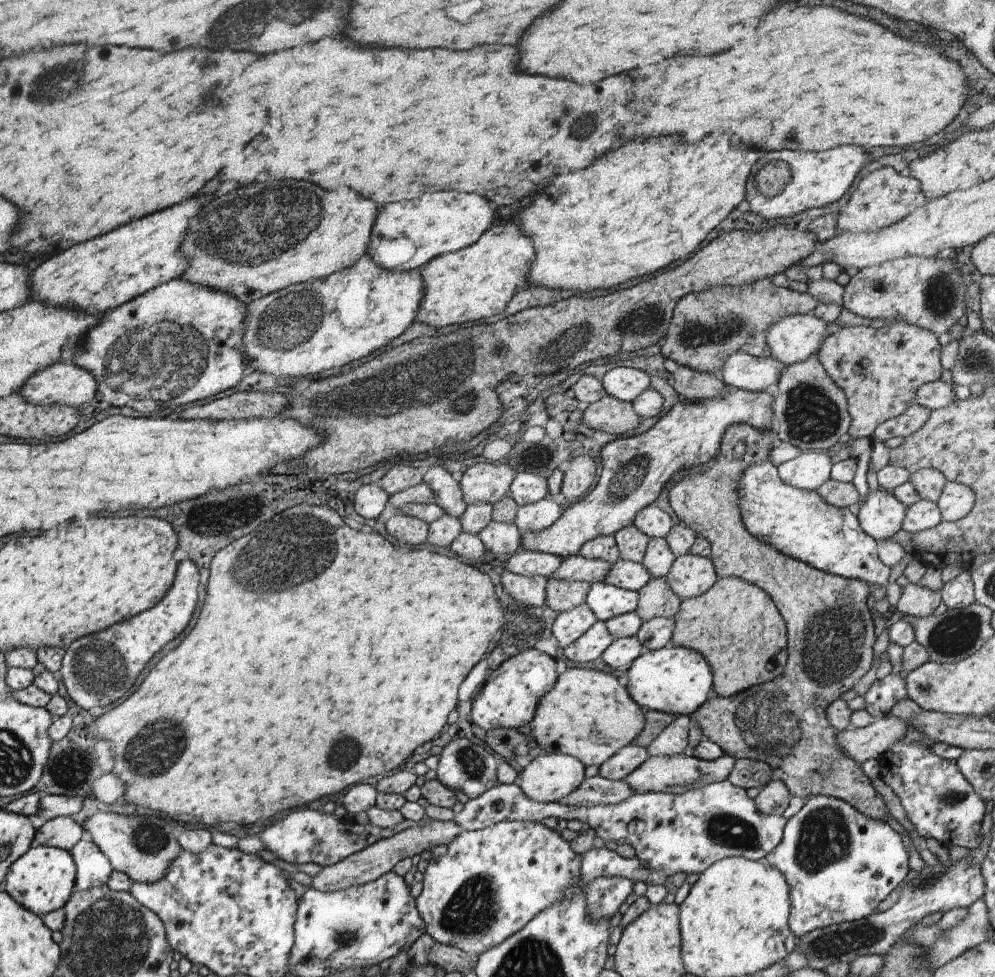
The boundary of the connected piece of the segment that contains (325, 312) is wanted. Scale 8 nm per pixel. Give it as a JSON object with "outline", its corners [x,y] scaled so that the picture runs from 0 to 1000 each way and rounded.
{"outline":[[[367,260],[353,273],[336,278],[329,285],[289,292],[249,310],[244,340],[245,360],[253,367],[254,380],[272,383],[279,389],[285,390],[288,385],[319,385],[323,379],[343,377],[345,373],[373,362],[377,356],[390,353],[417,328],[425,305],[426,289],[420,275],[392,277],[377,270]]]}

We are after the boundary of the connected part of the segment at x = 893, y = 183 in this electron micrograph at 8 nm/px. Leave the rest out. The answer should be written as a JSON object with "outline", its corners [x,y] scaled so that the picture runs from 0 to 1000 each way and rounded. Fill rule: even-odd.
{"outline":[[[897,170],[885,171],[861,186],[849,211],[843,216],[840,232],[843,237],[881,237],[899,229],[922,213],[926,213],[932,206],[933,204],[927,200],[923,184],[904,179]]]}

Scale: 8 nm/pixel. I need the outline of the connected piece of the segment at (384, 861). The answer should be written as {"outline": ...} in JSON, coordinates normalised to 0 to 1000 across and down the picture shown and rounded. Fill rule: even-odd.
{"outline":[[[431,838],[417,845],[411,845],[391,858],[379,859],[377,863],[337,884],[324,887],[321,894],[313,898],[312,908],[321,913],[335,913],[376,902],[393,892],[402,880],[412,879],[417,874],[421,875],[425,870],[431,870],[435,866],[442,864],[449,866],[459,855],[463,854],[463,851],[465,850],[462,844],[453,838],[450,840]]]}

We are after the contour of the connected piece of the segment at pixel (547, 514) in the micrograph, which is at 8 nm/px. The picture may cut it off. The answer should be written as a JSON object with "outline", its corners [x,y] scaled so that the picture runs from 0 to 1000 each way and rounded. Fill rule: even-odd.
{"outline":[[[546,509],[541,513],[524,517],[520,521],[516,535],[524,547],[528,544],[546,544],[563,530],[566,524],[564,521],[565,518]]]}

